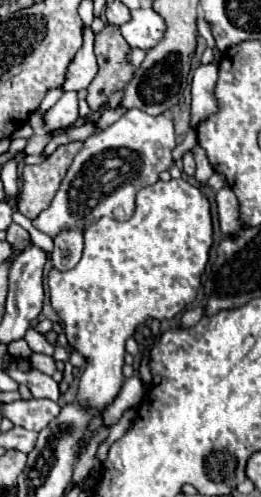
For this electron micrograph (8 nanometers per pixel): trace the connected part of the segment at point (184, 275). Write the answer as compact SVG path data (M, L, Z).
M159 180L157 184L139 190L135 212L129 220L119 222L113 218L101 218L99 222L91 224L85 230L85 250L75 268L65 272L51 268L51 272L47 274L51 306L63 320L69 344L87 360L85 372L79 378L77 404L85 410L91 408L95 412L89 420L87 430L83 432L77 456L85 452L91 436L103 426L101 414L111 404L111 400L115 400L119 388L123 386L125 376L121 368L125 356L125 340L147 318L171 320L179 312L183 312L187 304L195 300L201 284L201 274L209 260L211 244L213 244L213 226L211 226L209 200L205 198L205 194L197 186L191 186L185 180L169 180L169 182Z

